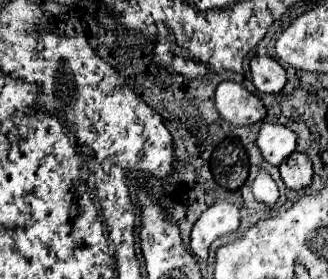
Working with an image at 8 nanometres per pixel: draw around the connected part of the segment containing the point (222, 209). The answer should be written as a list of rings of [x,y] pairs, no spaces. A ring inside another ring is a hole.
[[[218,201],[208,207],[192,229],[190,249],[200,259],[208,259],[208,247],[222,235],[230,235],[240,227],[240,213],[234,205],[226,201]]]

